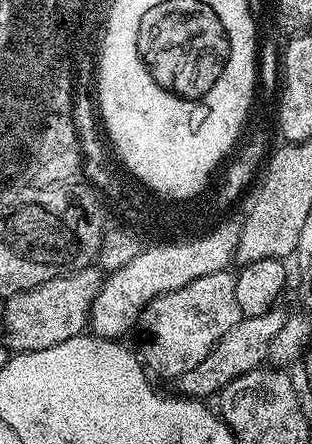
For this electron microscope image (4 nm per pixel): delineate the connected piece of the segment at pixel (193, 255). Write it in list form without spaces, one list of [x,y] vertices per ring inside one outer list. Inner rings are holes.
[[[235,224],[221,225],[218,229],[213,229],[210,233],[205,233],[202,237],[197,237],[194,241],[177,241],[174,245],[153,245],[142,248],[135,259],[131,259],[126,266],[119,267],[118,270],[110,272],[104,278],[101,291],[97,298],[93,301],[93,306],[89,312],[88,328],[92,330],[96,336],[107,337],[110,339],[124,338],[124,333],[129,333],[138,328],[141,313],[145,310],[145,306],[149,302],[161,297],[165,293],[172,292],[173,289],[187,287],[187,283],[191,283],[195,279],[203,279],[203,275],[211,275],[219,273],[230,268],[230,263],[234,260],[237,252],[237,244],[240,241],[241,230]]]

